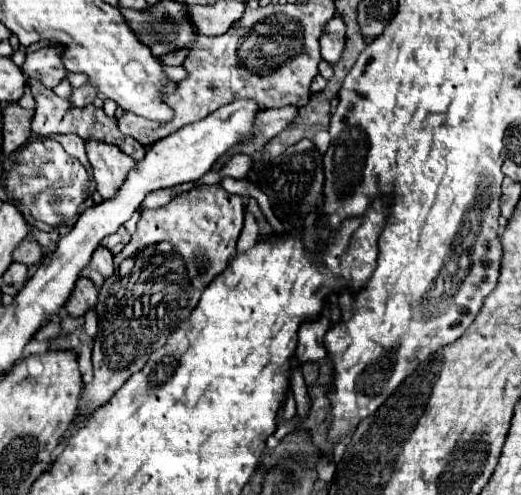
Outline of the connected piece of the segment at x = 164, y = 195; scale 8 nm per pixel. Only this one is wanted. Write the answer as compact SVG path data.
M188 182L188 184L184 184L184 186L176 186L176 188L168 188L168 190L154 190L154 192L150 192L150 194L144 198L142 206L144 206L144 208L162 208L162 206L166 206L174 196L178 196L180 192L190 190L190 188L194 188L194 182Z

